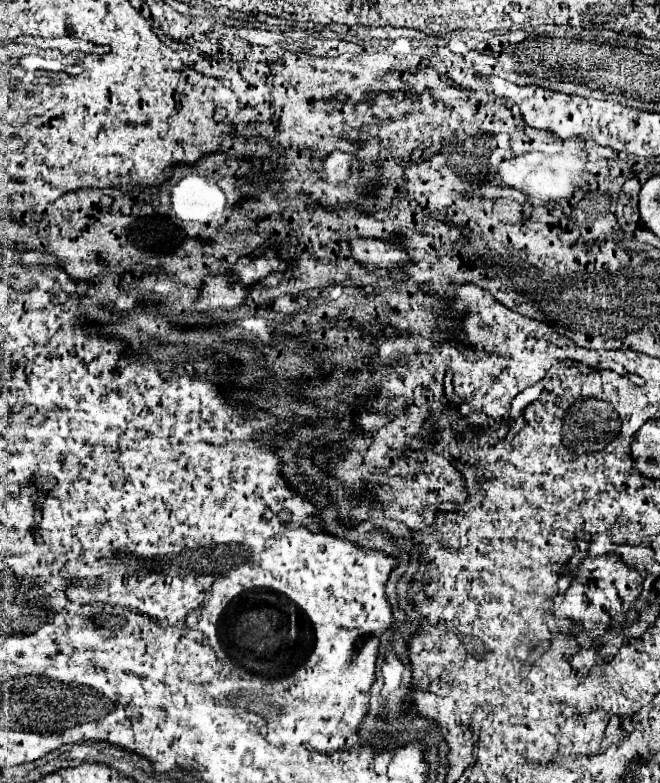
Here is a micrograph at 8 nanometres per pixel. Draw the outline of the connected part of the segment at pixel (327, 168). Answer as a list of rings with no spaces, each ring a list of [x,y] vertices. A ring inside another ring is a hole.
[[[332,152],[326,162],[324,162],[324,170],[318,172],[320,178],[332,182],[332,184],[346,184],[352,176],[352,162],[354,154],[344,154],[344,152]]]

